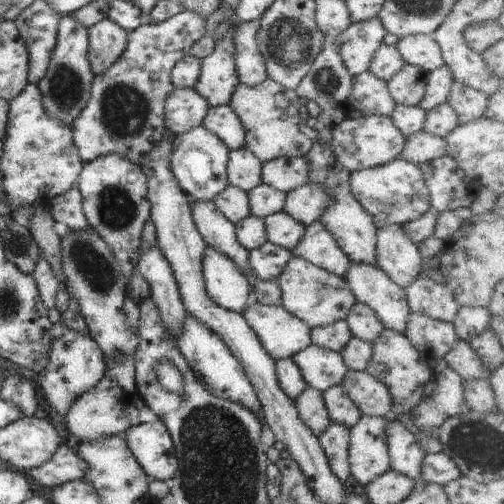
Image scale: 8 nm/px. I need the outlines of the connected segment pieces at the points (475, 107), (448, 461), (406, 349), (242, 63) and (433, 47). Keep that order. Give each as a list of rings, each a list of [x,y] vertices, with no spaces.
[[[454,80],[446,103],[457,112],[461,125],[482,117],[488,101],[487,94]]]
[[[442,451],[425,453],[421,466],[421,478],[427,483],[445,487],[449,482],[462,476],[456,463]]]
[[[384,329],[373,343],[373,351],[365,371],[388,388],[393,400],[391,411],[397,415],[408,415],[410,410],[422,400],[426,383],[431,377],[428,359],[416,350],[404,333],[390,329]]]
[[[259,20],[240,22],[233,32],[235,65],[239,82],[251,87],[259,85],[268,78],[257,41],[260,26]]]
[[[430,35],[405,36],[395,47],[406,65],[415,66],[427,74],[445,65],[440,45]]]

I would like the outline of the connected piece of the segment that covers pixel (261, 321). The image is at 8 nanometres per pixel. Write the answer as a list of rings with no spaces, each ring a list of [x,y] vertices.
[[[251,296],[240,314],[275,362],[288,359],[312,344],[309,326],[282,305],[263,305]]]

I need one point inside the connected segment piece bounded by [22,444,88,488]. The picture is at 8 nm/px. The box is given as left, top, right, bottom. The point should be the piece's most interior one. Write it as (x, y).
(65, 465)

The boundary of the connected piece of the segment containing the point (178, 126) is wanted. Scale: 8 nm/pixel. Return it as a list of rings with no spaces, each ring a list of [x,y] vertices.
[[[193,88],[174,89],[166,99],[165,128],[176,136],[202,126],[209,104]]]

